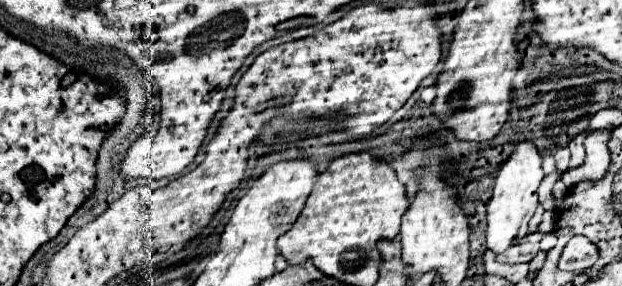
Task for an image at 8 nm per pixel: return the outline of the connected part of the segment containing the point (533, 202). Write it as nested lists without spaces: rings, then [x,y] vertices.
[[[532,141],[514,143],[514,151],[500,165],[494,195],[488,203],[488,229],[486,229],[486,245],[494,253],[506,251],[510,245],[518,243],[524,235],[528,235],[528,221],[538,207],[538,185],[544,179],[542,171],[542,153],[534,147]]]

